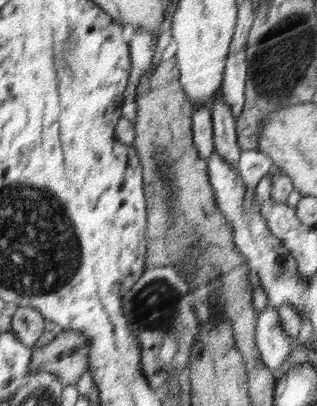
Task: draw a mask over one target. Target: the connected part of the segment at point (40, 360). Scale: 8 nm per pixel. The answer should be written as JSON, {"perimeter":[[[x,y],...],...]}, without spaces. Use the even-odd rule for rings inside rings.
{"perimeter":[[[62,329],[47,346],[33,350],[29,375],[50,372],[56,375],[64,386],[76,385],[81,376],[87,372],[88,366],[90,366],[87,356],[89,355],[89,343],[82,332]]]}

